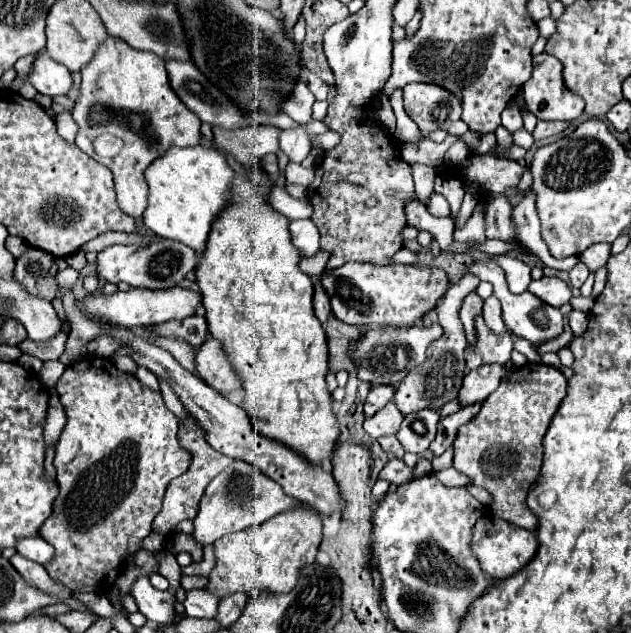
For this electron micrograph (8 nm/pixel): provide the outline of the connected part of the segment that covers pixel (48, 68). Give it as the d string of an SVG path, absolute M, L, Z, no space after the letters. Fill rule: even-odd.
M46 52L36 56L34 68L26 78L40 94L46 96L66 96L72 90L72 74L66 66L54 62Z

